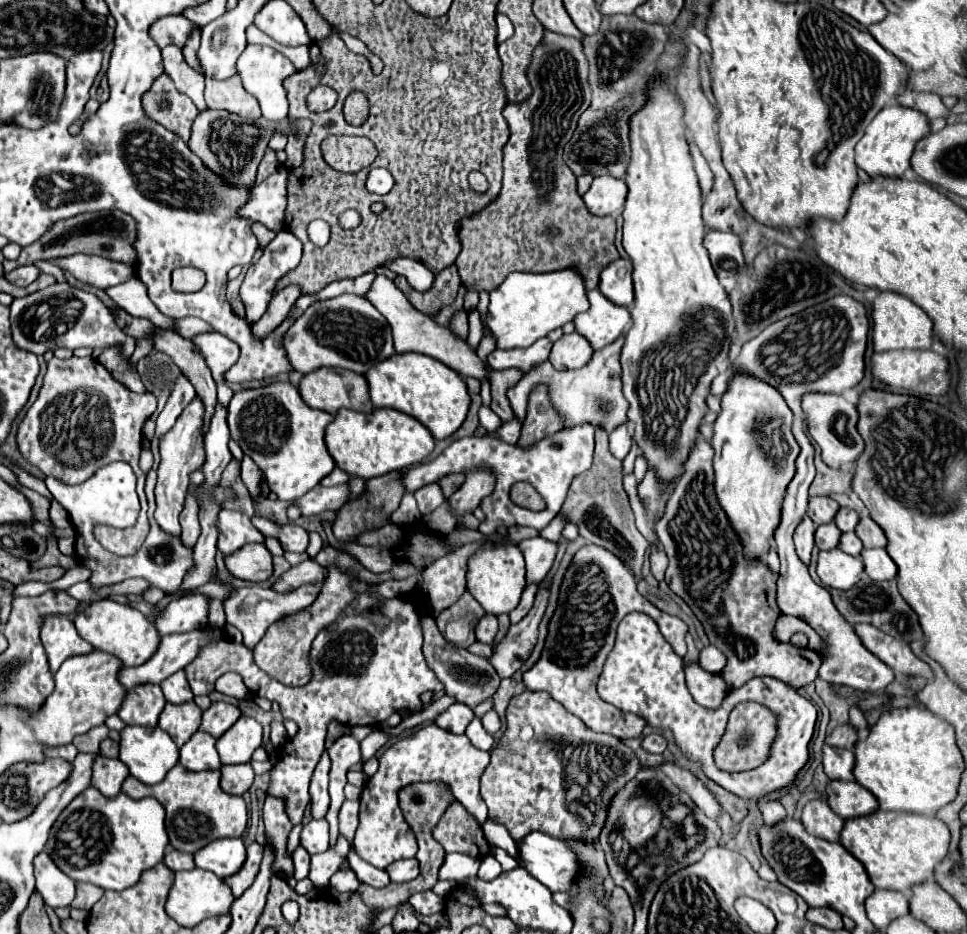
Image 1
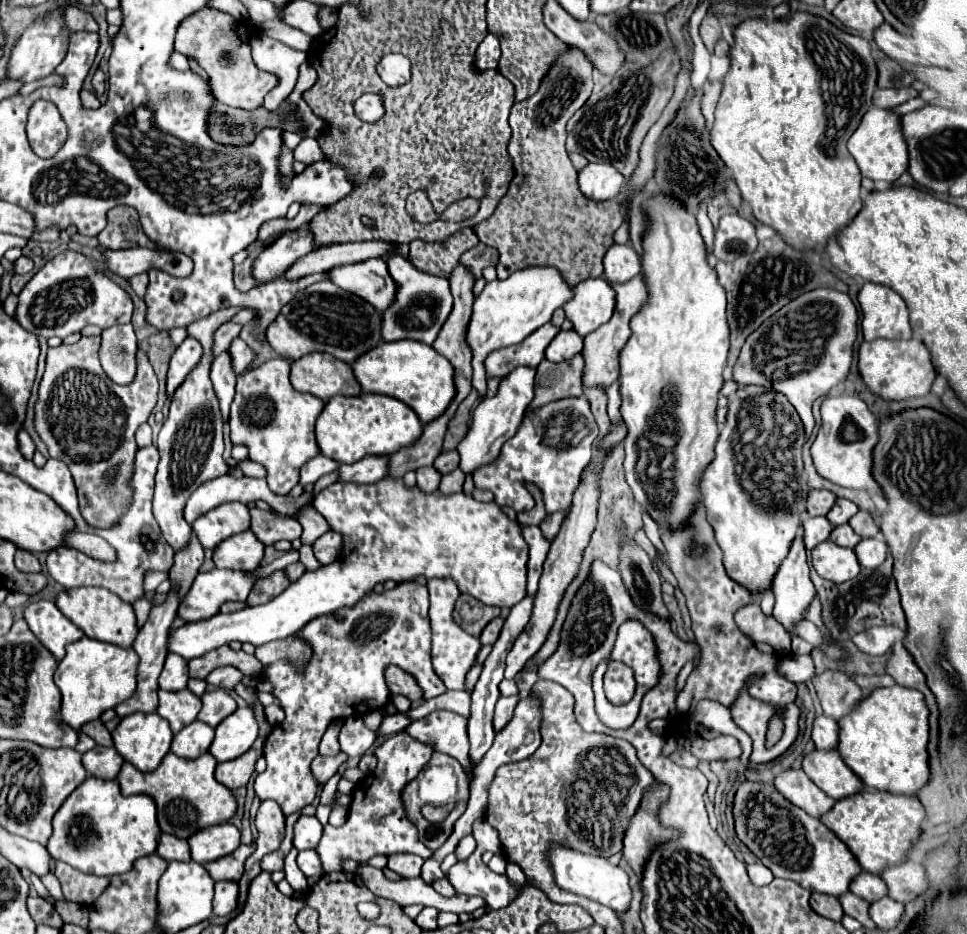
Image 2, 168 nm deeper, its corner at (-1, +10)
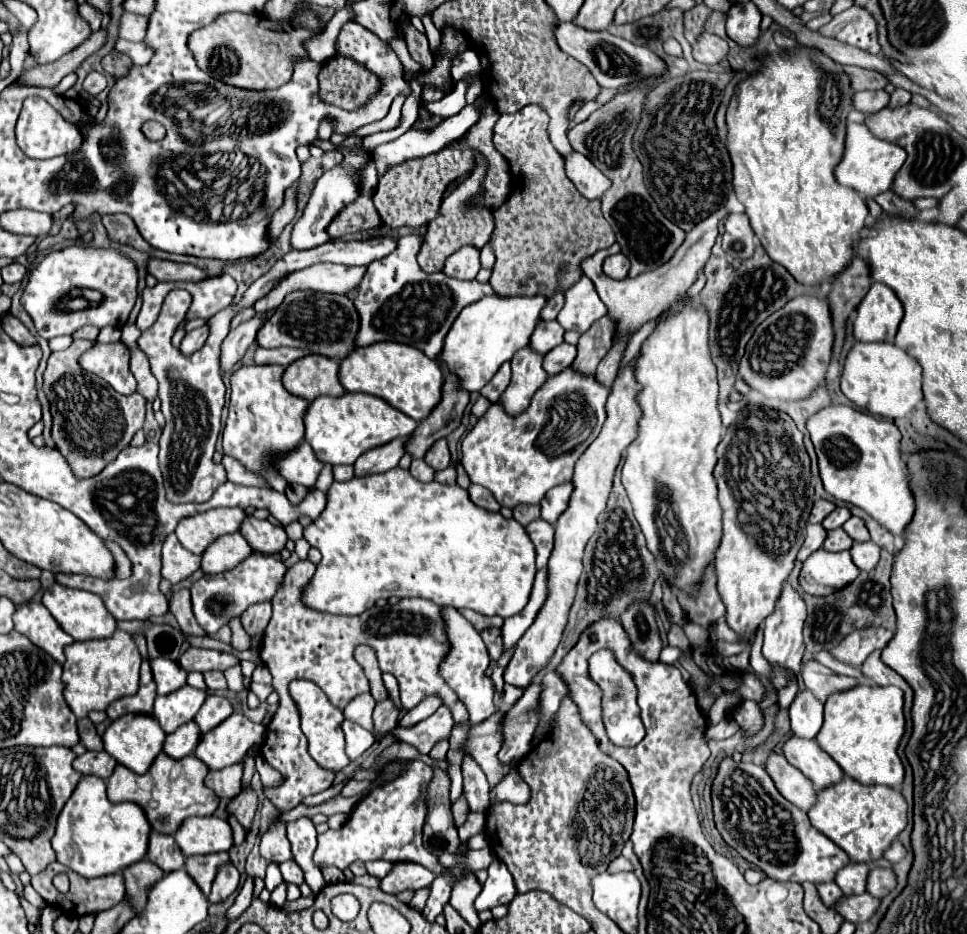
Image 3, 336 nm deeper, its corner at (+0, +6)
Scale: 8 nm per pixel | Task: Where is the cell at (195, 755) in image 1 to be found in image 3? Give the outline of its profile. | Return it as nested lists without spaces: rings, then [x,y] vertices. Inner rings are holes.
[[[189,721],[171,735],[167,735],[163,751],[173,759],[183,759],[197,749],[199,741],[201,741],[201,731],[193,721]]]

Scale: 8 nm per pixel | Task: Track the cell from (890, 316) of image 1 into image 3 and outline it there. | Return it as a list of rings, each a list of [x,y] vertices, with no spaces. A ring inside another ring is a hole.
[[[873,283],[855,309],[853,335],[857,341],[893,341],[903,319],[903,305],[891,287]]]

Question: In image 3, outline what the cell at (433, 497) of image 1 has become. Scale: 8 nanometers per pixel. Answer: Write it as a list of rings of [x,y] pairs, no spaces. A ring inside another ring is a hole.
[[[415,459],[413,463],[411,463],[411,475],[417,479],[417,481],[423,481],[423,483],[427,483],[427,481],[433,481],[433,475],[435,475],[435,471],[423,461],[423,459]]]

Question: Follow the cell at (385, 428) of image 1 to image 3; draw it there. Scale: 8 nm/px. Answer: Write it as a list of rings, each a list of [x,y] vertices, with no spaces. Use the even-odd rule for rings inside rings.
[[[345,393],[343,397],[317,397],[307,413],[305,413],[305,441],[313,447],[317,459],[321,463],[327,463],[327,465],[353,465],[357,461],[357,457],[361,457],[365,451],[369,449],[375,449],[375,447],[381,447],[397,437],[407,437],[415,431],[417,423],[407,417],[405,413],[397,411],[395,407],[391,407],[387,401],[383,401],[381,397],[375,397],[375,395],[363,395],[363,393]]]

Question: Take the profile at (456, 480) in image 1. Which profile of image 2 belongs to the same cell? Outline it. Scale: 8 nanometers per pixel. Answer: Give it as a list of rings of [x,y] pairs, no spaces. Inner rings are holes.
[[[442,451],[436,461],[434,461],[434,467],[444,475],[444,473],[450,473],[458,467],[458,451]]]

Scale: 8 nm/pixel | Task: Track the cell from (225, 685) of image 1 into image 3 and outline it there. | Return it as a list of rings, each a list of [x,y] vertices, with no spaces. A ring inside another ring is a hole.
[[[211,671],[211,673],[205,673],[205,683],[211,691],[219,691],[219,689],[225,689],[227,683],[225,683],[225,677],[221,671]]]

